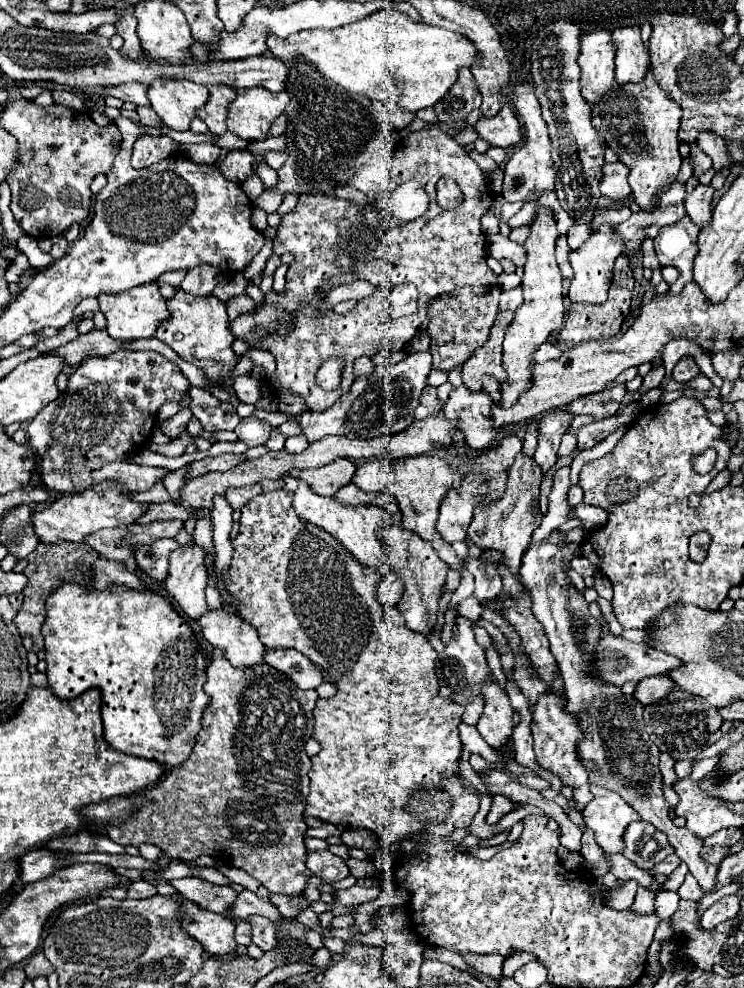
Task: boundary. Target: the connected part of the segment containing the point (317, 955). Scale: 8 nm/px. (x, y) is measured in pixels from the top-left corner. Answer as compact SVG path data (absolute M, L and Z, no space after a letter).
M322 947L311 955L311 959L314 965L318 966L322 972L325 972L330 964L331 953L328 949Z

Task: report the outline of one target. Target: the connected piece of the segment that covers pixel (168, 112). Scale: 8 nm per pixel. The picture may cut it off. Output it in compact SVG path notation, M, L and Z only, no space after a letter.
M155 80L149 88L149 100L159 118L171 130L185 132L197 110L205 106L209 90L191 80Z

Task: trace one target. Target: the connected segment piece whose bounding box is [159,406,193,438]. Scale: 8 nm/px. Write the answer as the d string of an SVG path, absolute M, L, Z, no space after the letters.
M181 406L181 410L179 410L173 418L165 420L163 426L159 426L159 428L161 428L163 434L167 434L169 438L177 438L177 436L187 428L187 424L191 422L191 418L193 418L191 408L189 408L189 406Z

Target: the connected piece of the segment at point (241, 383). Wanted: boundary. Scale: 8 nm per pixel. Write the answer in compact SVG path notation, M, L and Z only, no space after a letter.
M245 372L241 376L235 378L235 384L233 384L233 390L237 394L237 398L241 402L247 402L247 404L255 404L261 394L259 394L259 384L255 380L251 380L251 374Z

